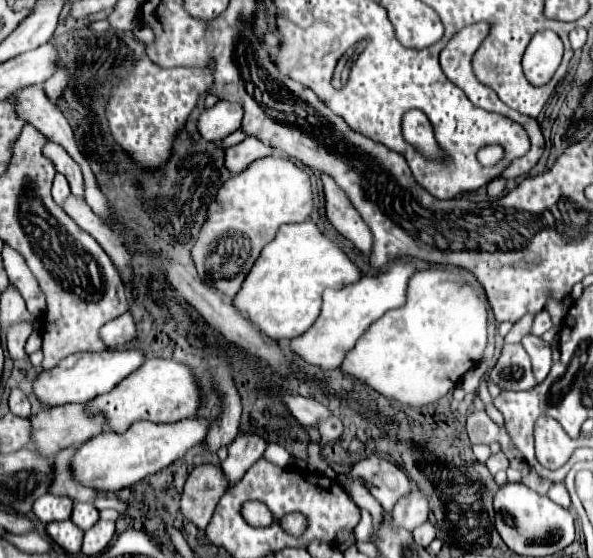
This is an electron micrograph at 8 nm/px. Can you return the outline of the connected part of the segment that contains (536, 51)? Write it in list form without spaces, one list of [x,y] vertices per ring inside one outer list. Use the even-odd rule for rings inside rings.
[[[539,31],[531,39],[522,58],[526,79],[536,87],[550,81],[563,57],[563,43],[553,31]]]

